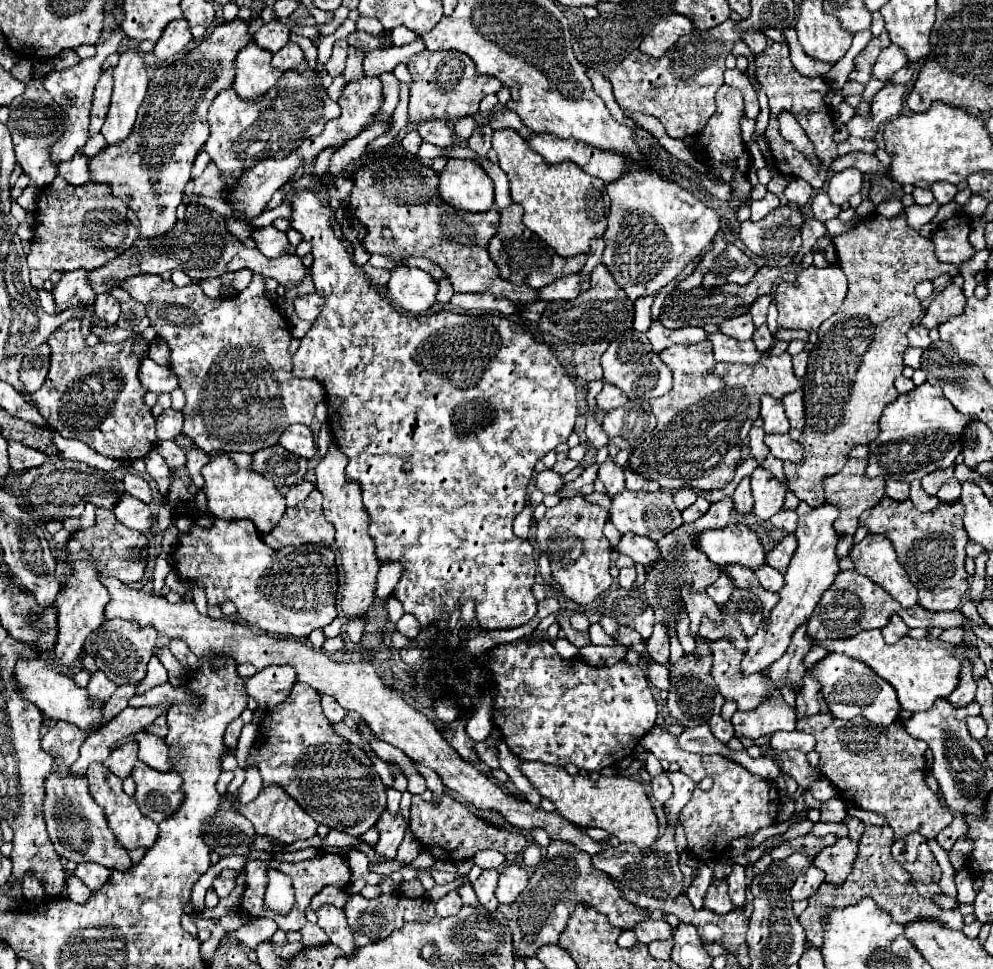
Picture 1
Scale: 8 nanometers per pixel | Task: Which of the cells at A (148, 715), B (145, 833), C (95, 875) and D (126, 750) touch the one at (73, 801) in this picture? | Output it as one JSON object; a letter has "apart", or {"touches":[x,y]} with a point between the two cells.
{"A":{"touches":[74,773]},"B":{"touches":[104,815]},"C":{"touches":[95,862]},"D":"apart"}

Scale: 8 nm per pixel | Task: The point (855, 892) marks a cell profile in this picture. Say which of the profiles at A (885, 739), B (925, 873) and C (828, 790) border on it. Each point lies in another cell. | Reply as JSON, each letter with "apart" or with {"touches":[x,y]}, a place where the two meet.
{"A":{"touches":[892,830]},"B":{"touches":[906,872]},"C":"apart"}

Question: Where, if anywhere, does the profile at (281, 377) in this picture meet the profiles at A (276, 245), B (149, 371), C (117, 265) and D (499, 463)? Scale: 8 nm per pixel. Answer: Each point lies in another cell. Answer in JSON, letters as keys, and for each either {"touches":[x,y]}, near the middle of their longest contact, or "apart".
{"A":"apart","B":{"touches":[175,375]},"C":{"touches":[137,274]},"D":{"touches":[307,378]}}

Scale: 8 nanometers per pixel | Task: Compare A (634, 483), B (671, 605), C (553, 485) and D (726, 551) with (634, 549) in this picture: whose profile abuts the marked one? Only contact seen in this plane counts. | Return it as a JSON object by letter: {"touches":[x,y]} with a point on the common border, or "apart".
{"A":"apart","B":{"touches":[657,553]},"C":"apart","D":"apart"}

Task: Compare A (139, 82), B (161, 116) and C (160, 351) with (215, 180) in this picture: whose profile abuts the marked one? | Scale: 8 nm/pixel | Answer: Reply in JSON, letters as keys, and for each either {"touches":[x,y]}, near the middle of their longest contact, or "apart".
{"A":"apart","B":{"touches":[186,186]},"C":"apart"}

